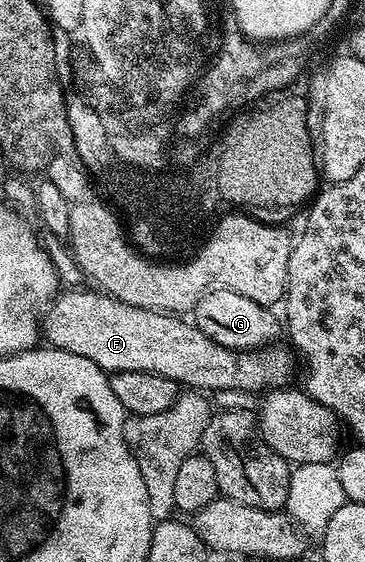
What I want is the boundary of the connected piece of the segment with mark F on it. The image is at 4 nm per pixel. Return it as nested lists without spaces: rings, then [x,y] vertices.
[[[80,287],[74,288],[72,291],[58,292],[50,303],[48,309],[43,314],[43,337],[45,337],[50,346],[54,349],[62,349],[63,351],[71,351],[71,355],[83,355],[83,359],[91,359],[91,363],[95,363],[104,369],[106,374],[122,373],[123,371],[143,371],[144,373],[154,373],[160,377],[166,377],[172,381],[177,382],[178,386],[188,387],[193,391],[206,391],[205,389],[261,389],[260,391],[268,391],[271,389],[280,389],[288,386],[289,381],[293,377],[293,357],[294,354],[281,346],[281,343],[270,343],[260,349],[251,349],[248,351],[238,351],[236,349],[228,349],[219,343],[215,343],[207,335],[203,335],[203,331],[199,331],[196,325],[190,323],[188,320],[182,319],[177,315],[170,315],[167,313],[158,313],[155,309],[144,309],[143,307],[131,307],[122,301],[116,301],[111,296],[102,295],[100,292],[88,293],[88,288]]]

